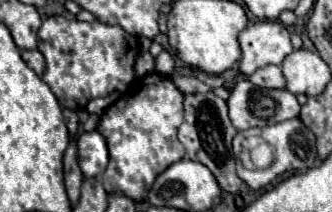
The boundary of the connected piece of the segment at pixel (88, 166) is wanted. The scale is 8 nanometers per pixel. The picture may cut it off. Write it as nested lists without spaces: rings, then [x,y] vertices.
[[[99,131],[83,133],[77,139],[77,161],[85,177],[97,177],[105,171],[109,153],[107,143]]]

